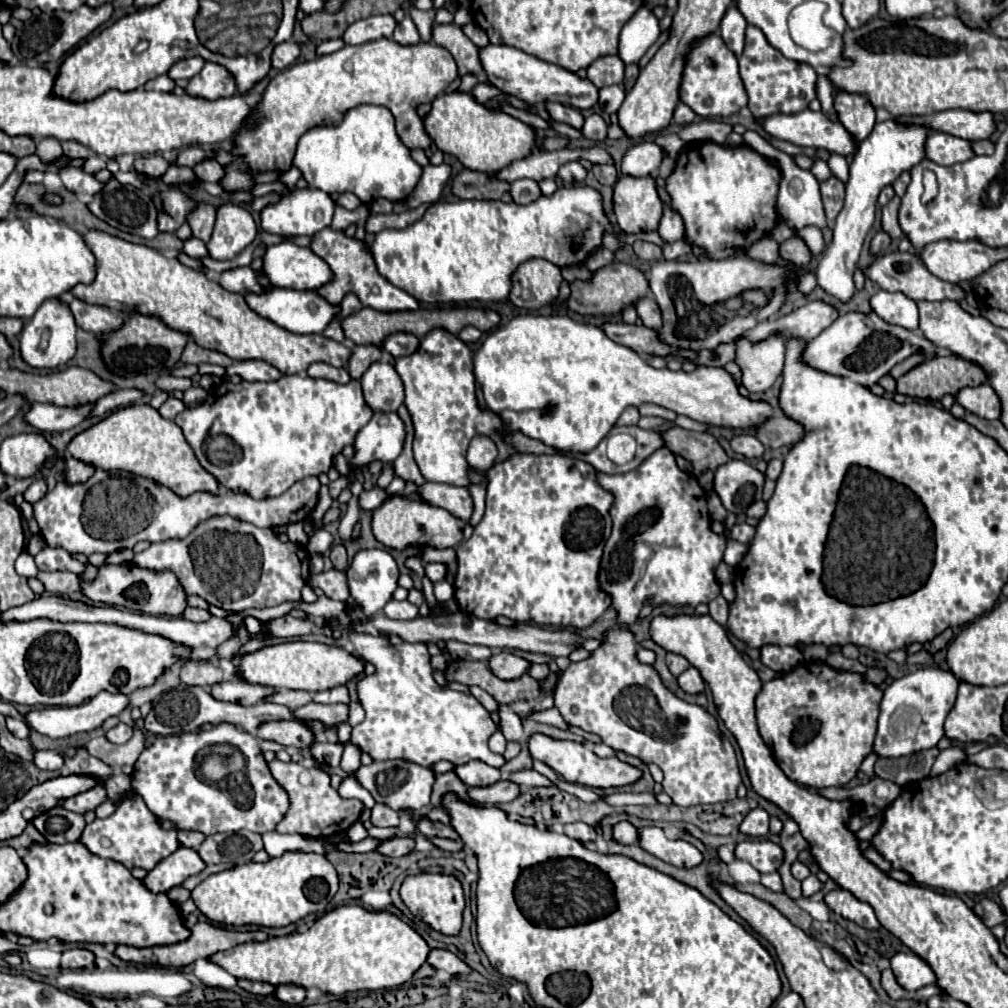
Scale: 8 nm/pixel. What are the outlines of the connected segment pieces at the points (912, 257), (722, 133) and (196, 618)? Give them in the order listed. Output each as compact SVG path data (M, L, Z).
M891 252L891 254L885 254L885 256L877 256L875 262L869 266L867 274L883 290L903 292L905 296L909 296L915 302L919 302L919 300L931 300L931 302L933 300L953 300L953 302L961 302L969 294L969 290L963 290L959 284L951 284L951 282L943 282L943 280L935 278L935 274L931 274L927 270L927 266L923 266L923 260L915 252Z
M701 120L701 122L691 122L681 128L679 138L683 142L693 142L693 140L713 140L717 144L725 144L727 134L731 132L731 126L725 122L715 122L715 120Z
M187 608L183 612L183 618L185 620L191 620L191 622L205 622L207 618L211 618L209 610L201 610L201 608Z

